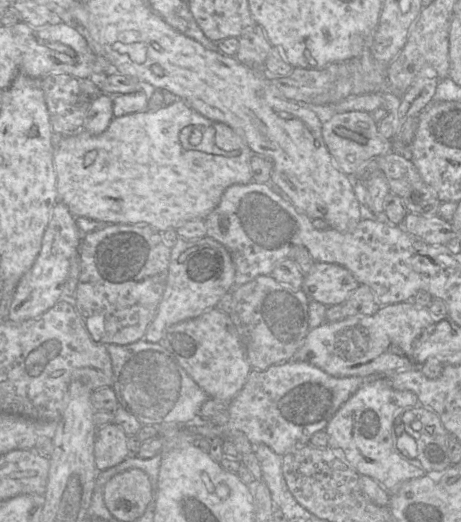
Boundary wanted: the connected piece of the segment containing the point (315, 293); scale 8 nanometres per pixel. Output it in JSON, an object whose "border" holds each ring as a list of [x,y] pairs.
{"border":[[[315,262],[304,276],[302,290],[310,300],[332,306],[342,305],[359,285],[347,268],[335,263]]]}

